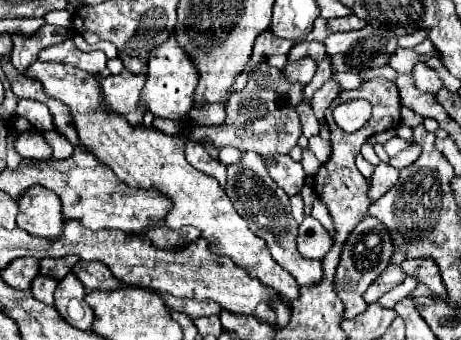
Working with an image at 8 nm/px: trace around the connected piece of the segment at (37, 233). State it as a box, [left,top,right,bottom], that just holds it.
[17,187,63,241]

